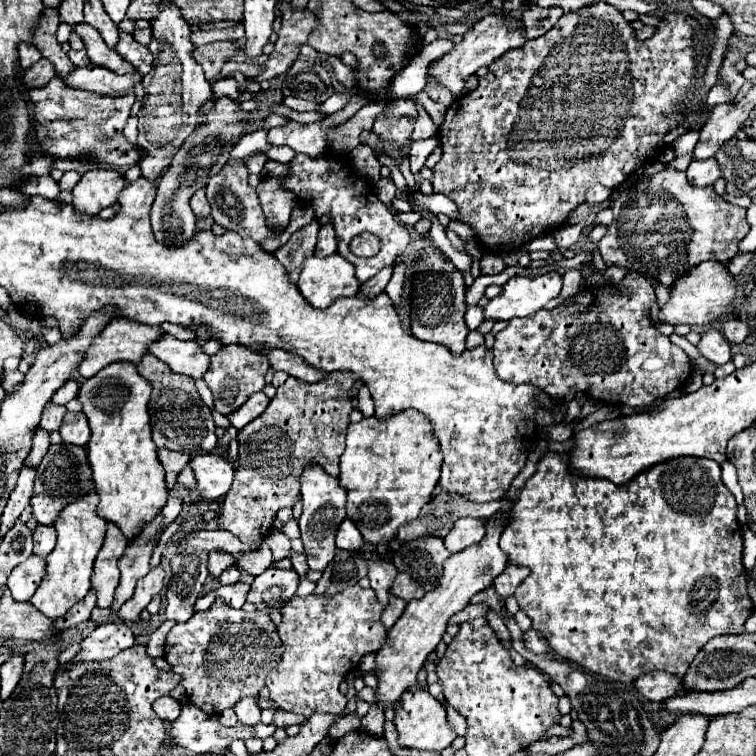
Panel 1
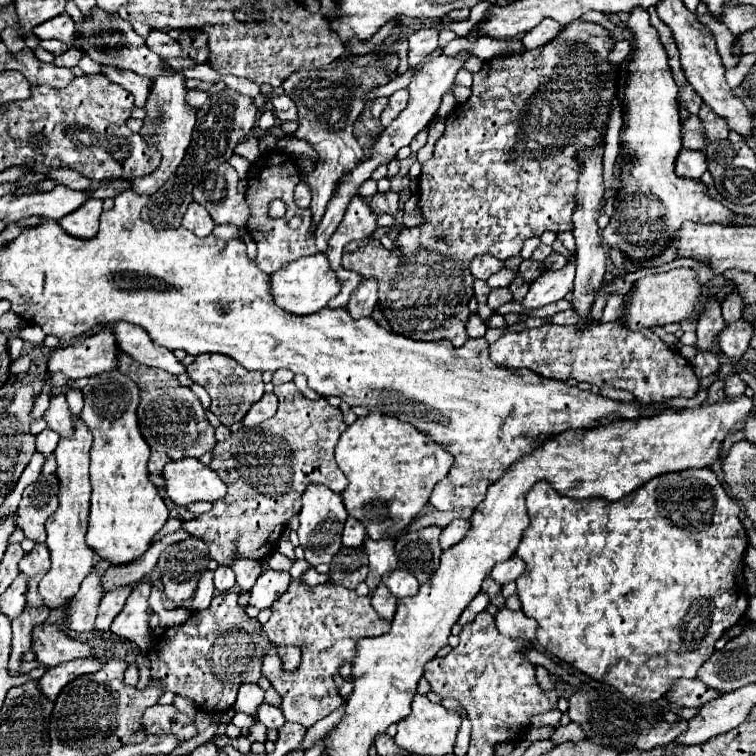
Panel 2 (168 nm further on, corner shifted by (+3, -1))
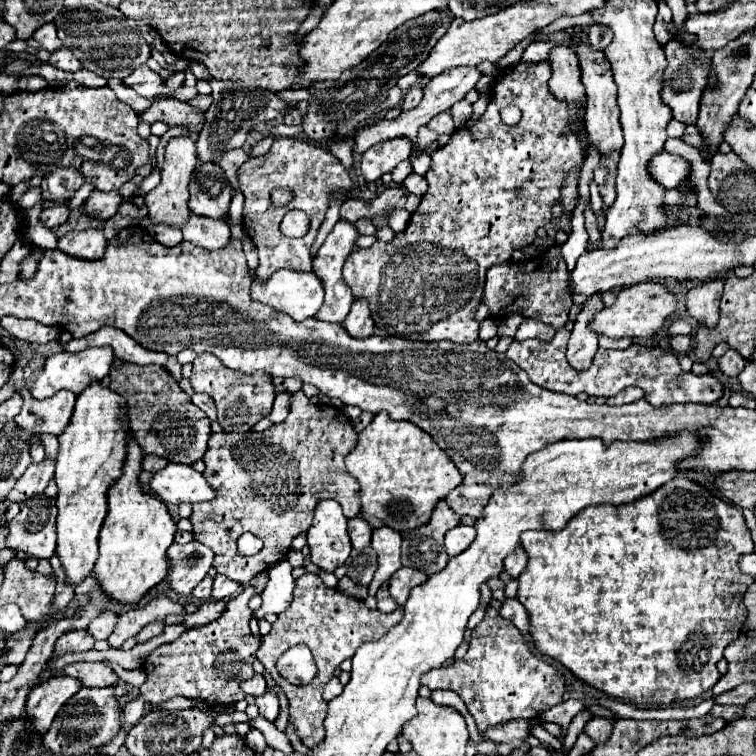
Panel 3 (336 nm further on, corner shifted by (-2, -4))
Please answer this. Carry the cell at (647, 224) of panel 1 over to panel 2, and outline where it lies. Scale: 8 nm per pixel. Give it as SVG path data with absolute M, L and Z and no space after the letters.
M634 11L630 13L630 19L626 21L628 31L632 33L632 41L636 47L634 57L626 65L628 83L624 89L624 101L626 101L626 115L624 115L624 129L620 131L620 143L628 147L632 153L630 167L626 167L622 177L622 187L616 195L614 203L614 215L610 217L608 227L602 231L602 241L610 245L612 249L620 249L626 257L634 261L650 261L664 253L678 235L684 221L696 221L696 223L722 223L722 225L736 225L736 213L726 209L720 201L712 199L708 195L708 187L702 181L696 179L684 179L674 173L678 153L682 151L682 137L680 137L680 117L678 117L678 87L672 79L672 71L668 67L668 55L664 51L664 45L658 39L658 31L650 25L648 11Z

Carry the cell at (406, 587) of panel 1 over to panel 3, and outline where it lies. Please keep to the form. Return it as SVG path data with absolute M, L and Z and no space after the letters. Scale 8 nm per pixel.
M401 568L391 580L389 580L389 592L393 596L393 600L403 606L411 588L419 586L421 582L427 580L427 574L423 574L421 570L415 570L415 568Z

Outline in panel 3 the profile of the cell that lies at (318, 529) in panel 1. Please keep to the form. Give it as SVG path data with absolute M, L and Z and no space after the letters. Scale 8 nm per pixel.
M323 500L315 508L307 544L311 548L311 562L325 572L335 572L335 568L347 562L351 552L347 518L335 500Z

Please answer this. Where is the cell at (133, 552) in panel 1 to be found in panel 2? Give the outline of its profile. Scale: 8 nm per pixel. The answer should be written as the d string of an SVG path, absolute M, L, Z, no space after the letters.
M126 585L126 587L116 587L114 591L108 591L104 595L104 599L100 601L98 617L96 617L96 629L100 629L100 631L110 629L114 617L122 611L130 591L132 591L132 585Z

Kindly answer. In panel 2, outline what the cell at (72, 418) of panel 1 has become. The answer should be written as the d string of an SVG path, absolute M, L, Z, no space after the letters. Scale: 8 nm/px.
M64 393L52 395L50 407L46 409L44 417L48 421L48 427L52 431L56 431L60 437L72 437L74 435L74 419L72 419L72 413L68 409Z

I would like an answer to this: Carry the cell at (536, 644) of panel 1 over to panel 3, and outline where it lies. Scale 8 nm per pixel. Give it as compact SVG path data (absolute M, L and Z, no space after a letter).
M505 598L499 614L503 614L503 618L511 620L513 626L515 626L521 634L527 634L527 630L529 630L529 618L527 618L527 612L525 612L525 608L519 604L517 598Z

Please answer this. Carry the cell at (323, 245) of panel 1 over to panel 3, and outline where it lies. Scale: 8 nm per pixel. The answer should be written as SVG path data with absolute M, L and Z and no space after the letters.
M393 138L391 142L379 142L367 150L361 158L361 172L367 182L375 182L385 172L391 172L399 162L409 160L411 144L405 138Z

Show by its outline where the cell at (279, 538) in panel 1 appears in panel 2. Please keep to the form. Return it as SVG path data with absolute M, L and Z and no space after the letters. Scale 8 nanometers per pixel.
M278 551L270 553L270 555L266 557L266 563L268 563L268 567L270 567L270 569L284 569L284 571L288 571L288 569L290 569L290 565L292 565L292 561L290 561L286 555L278 553Z

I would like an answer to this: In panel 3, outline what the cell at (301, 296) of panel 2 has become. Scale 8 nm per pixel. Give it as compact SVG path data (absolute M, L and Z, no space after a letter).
M279 270L267 280L255 278L251 284L251 298L289 314L295 322L303 322L321 308L323 284L313 272Z

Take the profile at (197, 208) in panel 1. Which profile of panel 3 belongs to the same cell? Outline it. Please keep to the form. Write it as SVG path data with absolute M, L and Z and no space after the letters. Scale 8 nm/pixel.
M191 216L187 226L183 228L183 236L187 242L193 242L199 248L219 250L229 242L229 224L223 220Z

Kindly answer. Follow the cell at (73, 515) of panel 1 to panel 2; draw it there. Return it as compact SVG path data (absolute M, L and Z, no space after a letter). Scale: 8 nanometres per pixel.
M68 389L66 391L66 399L70 405L70 411L74 415L74 425L76 425L76 433L70 439L60 439L58 447L56 447L56 461L58 461L58 479L60 479L60 489L58 489L58 499L60 505L58 509L48 517L46 521L46 545L50 549L50 559L52 559L52 567L50 571L42 577L40 581L40 595L46 603L46 607L50 611L66 611L66 607L70 605L72 597L78 593L78 587L84 579L84 575L94 567L96 561L96 551L92 551L92 547L88 547L86 543L86 527L88 527L88 509L90 509L90 479L88 479L88 453L92 447L92 435L86 429L86 425L80 419L80 411L82 411L82 393L80 389Z

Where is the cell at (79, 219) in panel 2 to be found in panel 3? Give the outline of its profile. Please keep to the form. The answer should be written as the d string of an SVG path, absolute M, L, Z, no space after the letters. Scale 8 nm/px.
M81 230L75 234L65 234L57 244L57 250L81 260L99 260L103 258L105 248L107 240L103 230Z

